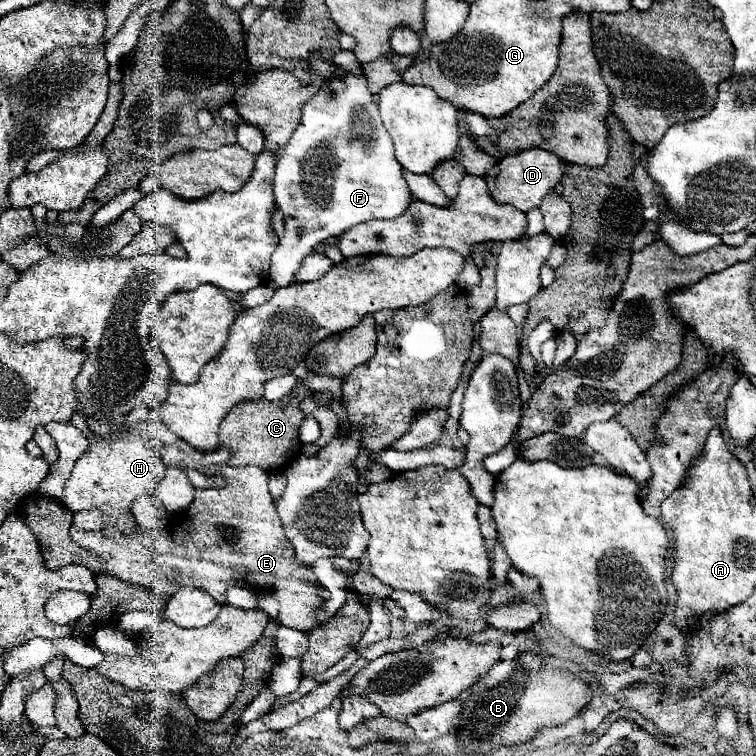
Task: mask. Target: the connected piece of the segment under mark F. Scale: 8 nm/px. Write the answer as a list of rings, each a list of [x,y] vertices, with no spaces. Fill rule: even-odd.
[[[339,68],[339,76],[319,88],[305,104],[297,130],[279,152],[273,194],[277,208],[285,216],[285,236],[271,256],[269,282],[273,288],[295,284],[301,262],[313,252],[315,244],[337,238],[367,220],[397,218],[409,208],[411,192],[403,180],[403,168],[395,158],[391,136],[367,88],[365,74],[351,74]],[[355,114],[355,122],[363,124],[353,138]]]

